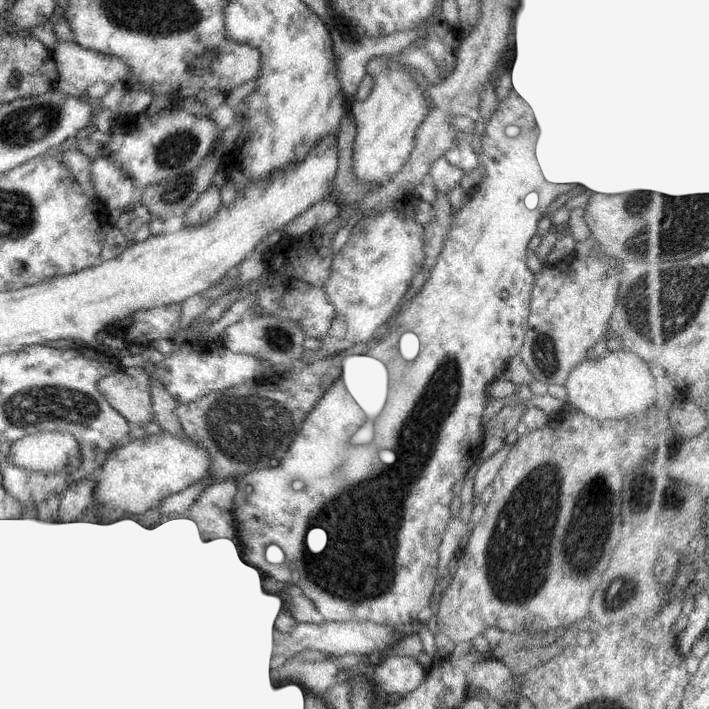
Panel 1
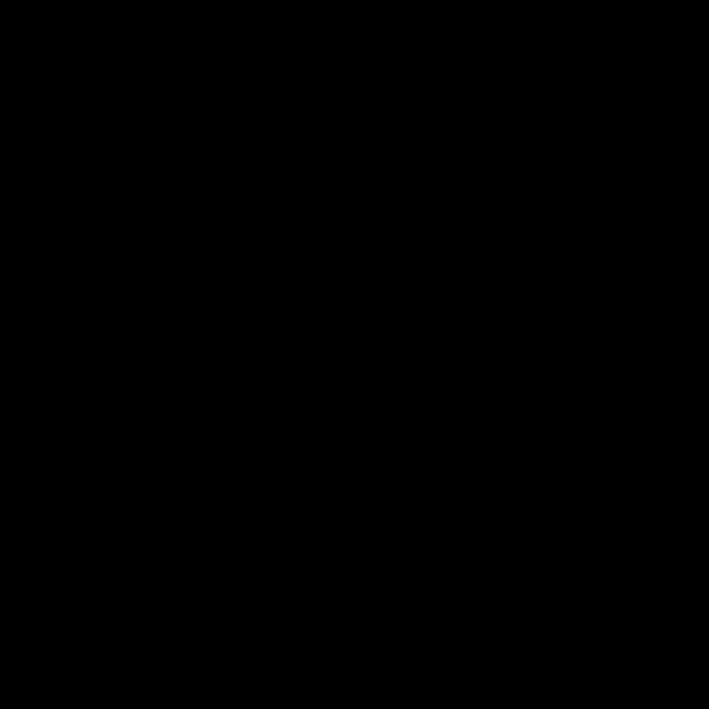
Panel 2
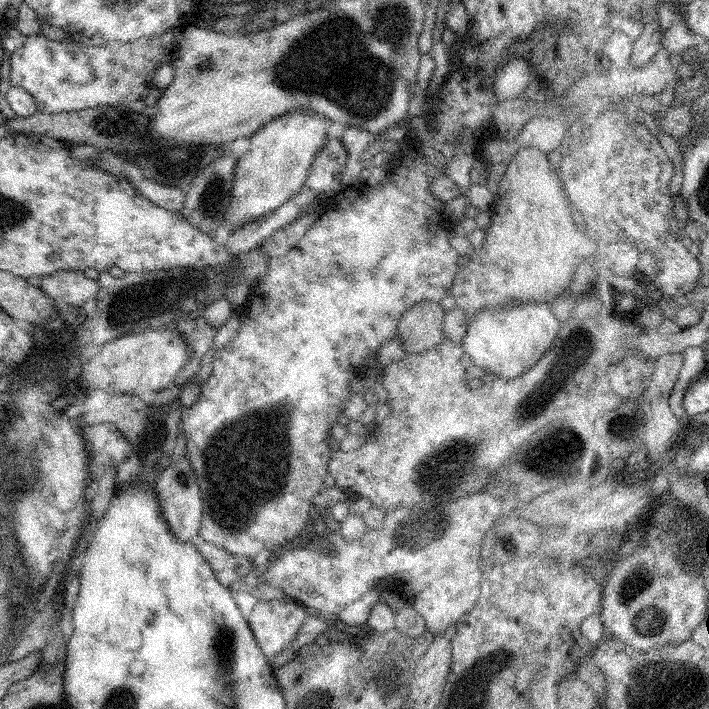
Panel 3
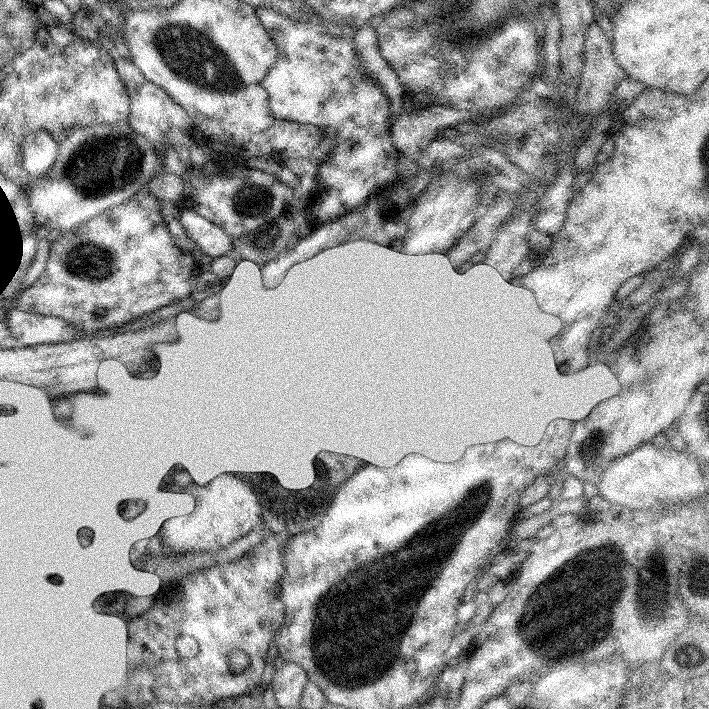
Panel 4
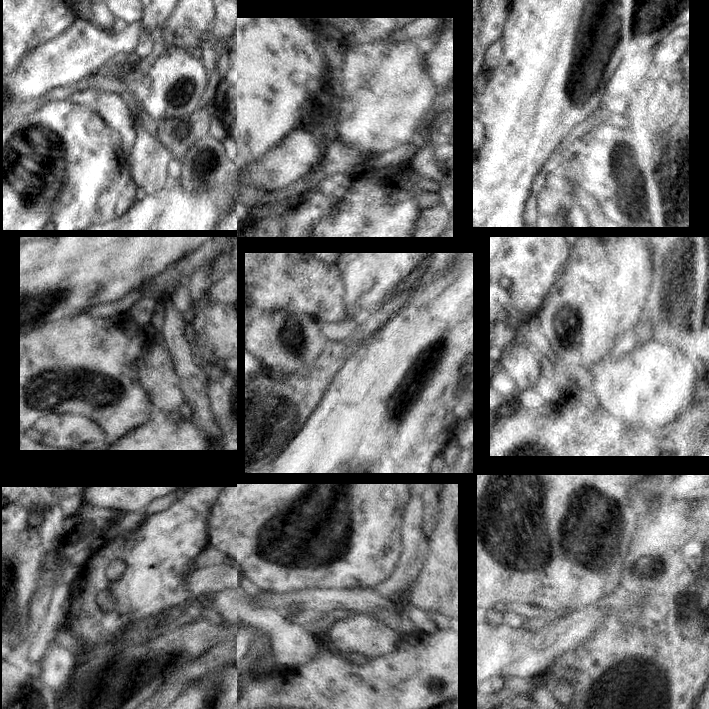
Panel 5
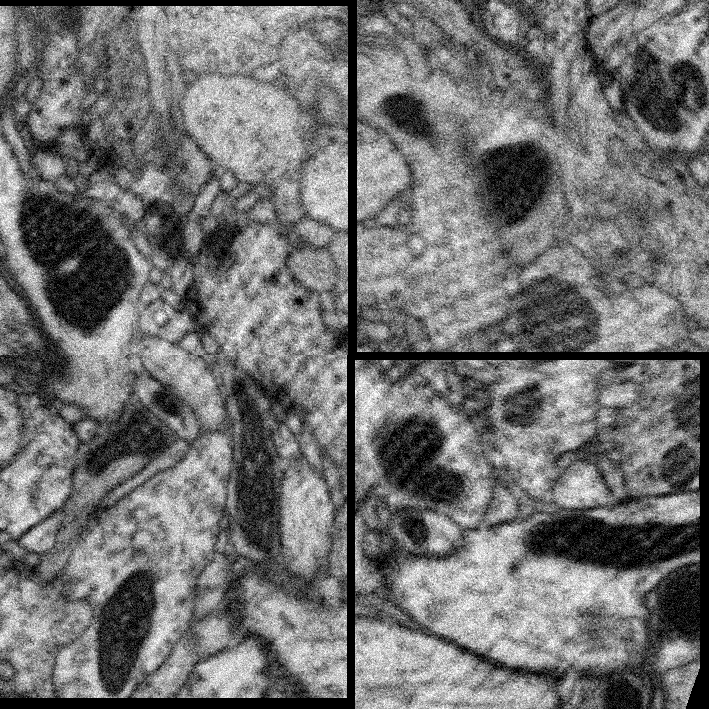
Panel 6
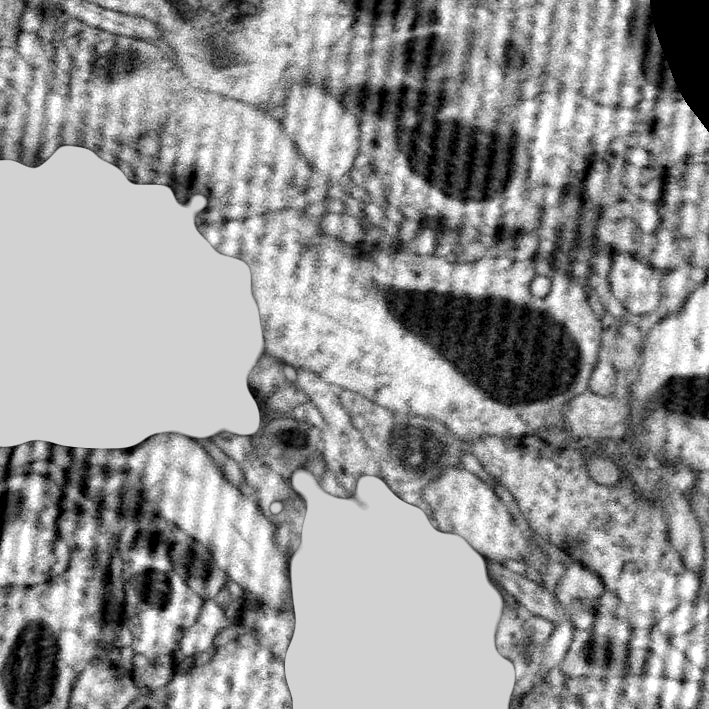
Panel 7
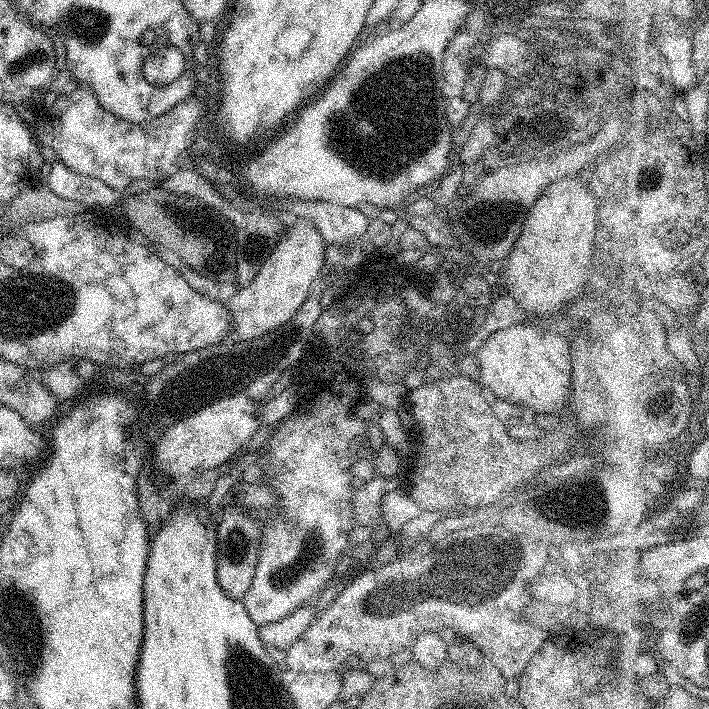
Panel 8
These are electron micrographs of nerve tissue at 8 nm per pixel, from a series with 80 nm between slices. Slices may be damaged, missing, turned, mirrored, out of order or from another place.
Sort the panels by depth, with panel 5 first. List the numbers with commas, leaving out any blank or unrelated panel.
5, 1, 4, 7, 3, 6, 8

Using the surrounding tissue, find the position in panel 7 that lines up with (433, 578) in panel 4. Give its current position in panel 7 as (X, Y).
(448, 293)

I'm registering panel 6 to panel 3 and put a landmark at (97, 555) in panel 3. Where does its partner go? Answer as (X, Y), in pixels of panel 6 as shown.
(485, 644)

